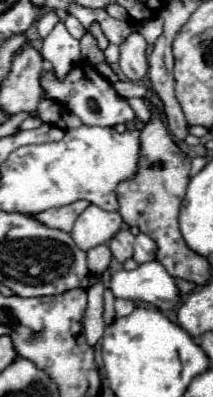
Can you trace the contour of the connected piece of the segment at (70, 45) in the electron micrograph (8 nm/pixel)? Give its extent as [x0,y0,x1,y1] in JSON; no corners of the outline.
[42,21,82,79]

